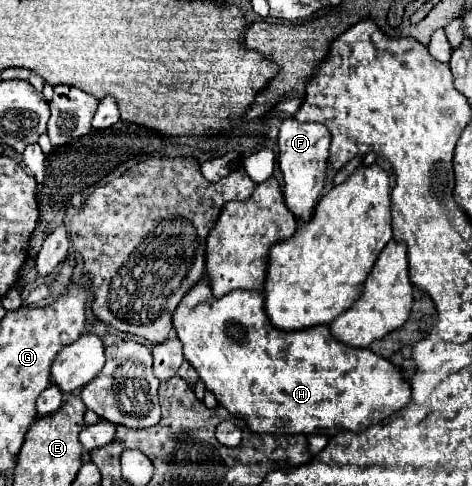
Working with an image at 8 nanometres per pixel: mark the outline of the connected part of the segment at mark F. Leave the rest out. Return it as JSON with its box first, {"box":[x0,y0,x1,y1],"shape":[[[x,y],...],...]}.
{"box":[278,117,330,221],"shape":[[[288,117],[280,125],[278,133],[278,165],[284,177],[284,201],[292,215],[300,221],[310,221],[320,201],[320,193],[326,185],[328,157],[330,157],[330,131],[320,123],[300,123]]]}

